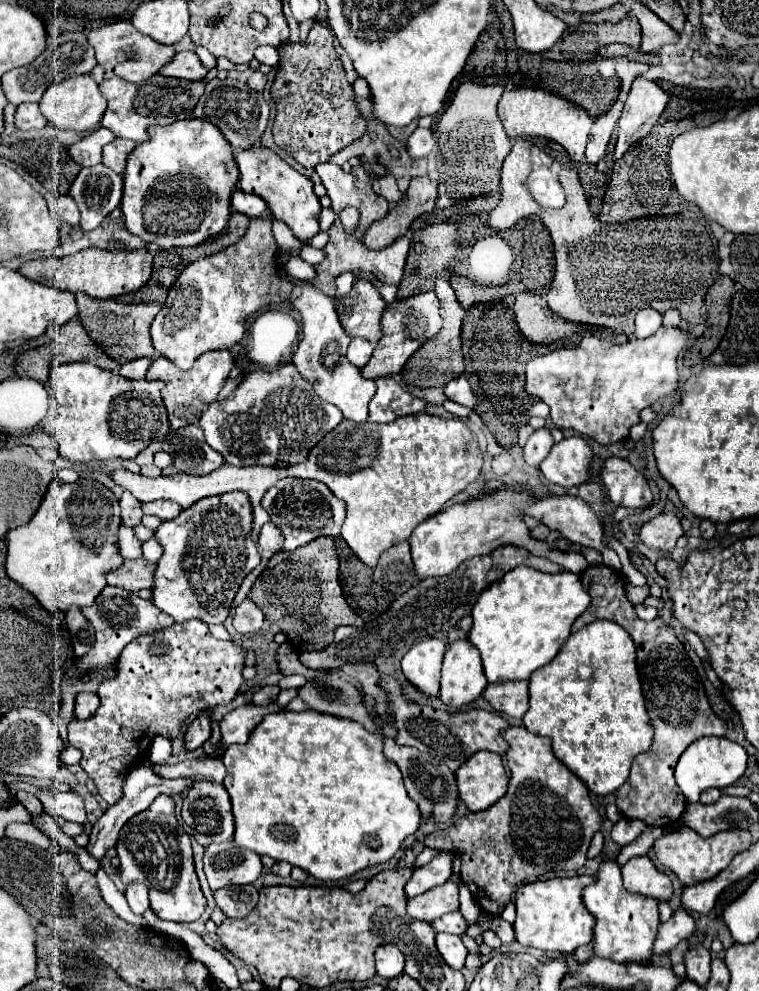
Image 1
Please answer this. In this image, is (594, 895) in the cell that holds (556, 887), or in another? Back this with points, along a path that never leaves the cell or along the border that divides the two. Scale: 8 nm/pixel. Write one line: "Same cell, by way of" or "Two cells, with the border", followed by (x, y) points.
Two cells, with the border (592, 943), (595, 917), (587, 910), (583, 902), (582, 893), (587, 886), (596, 882), (596, 877)

